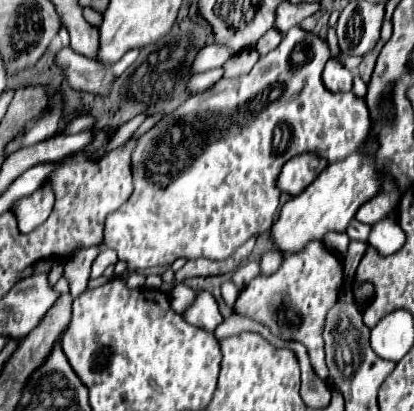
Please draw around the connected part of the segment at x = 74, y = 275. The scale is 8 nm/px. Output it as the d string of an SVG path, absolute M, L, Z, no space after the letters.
M85 248L79 254L75 254L71 260L67 260L63 276L69 280L70 294L73 299L76 299L86 290L91 262L99 254L99 250L101 248L89 248L89 250Z

